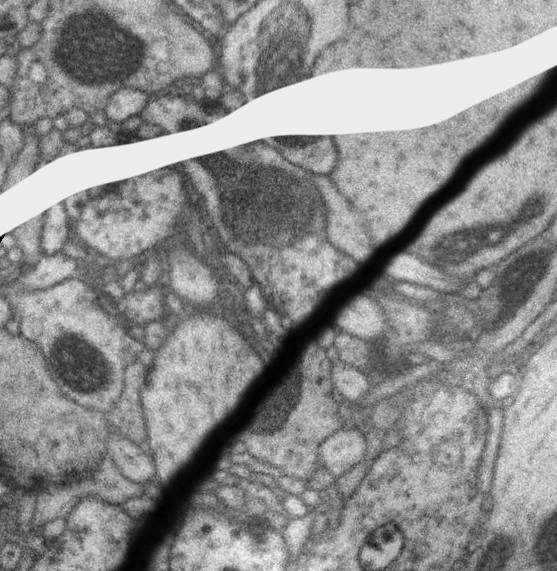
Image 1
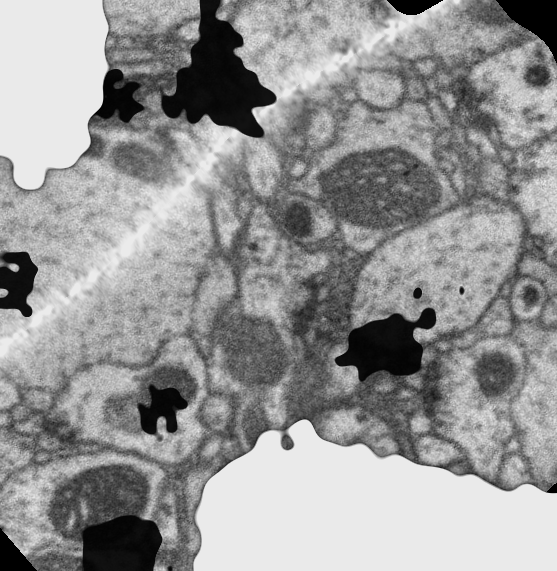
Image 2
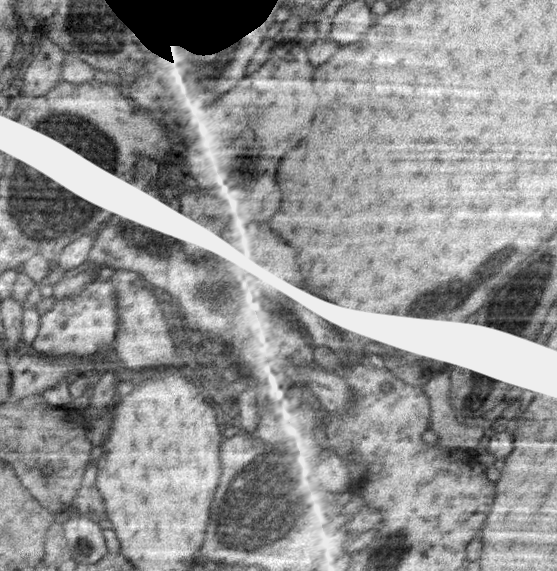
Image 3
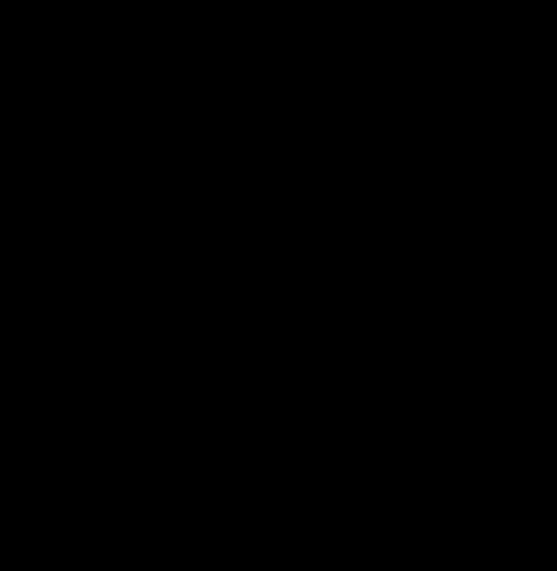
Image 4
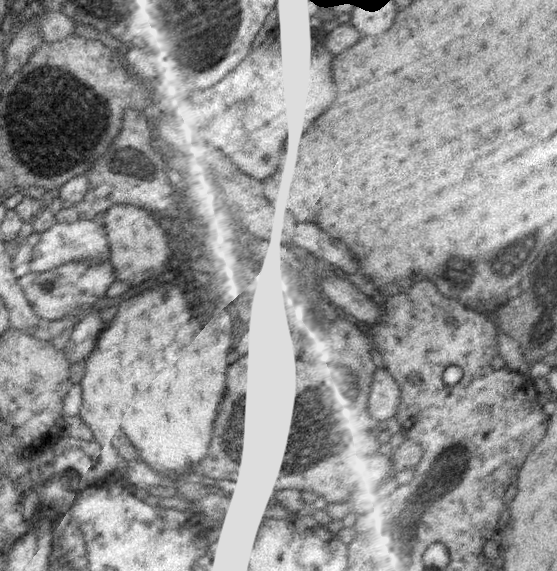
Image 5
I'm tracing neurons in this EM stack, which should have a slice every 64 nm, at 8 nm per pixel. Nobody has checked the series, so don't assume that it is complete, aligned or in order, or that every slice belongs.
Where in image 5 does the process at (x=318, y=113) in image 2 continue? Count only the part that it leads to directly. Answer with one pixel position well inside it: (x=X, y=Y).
(x=384, y=398)

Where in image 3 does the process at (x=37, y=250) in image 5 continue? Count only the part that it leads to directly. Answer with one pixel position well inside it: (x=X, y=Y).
(x=84, y=325)

